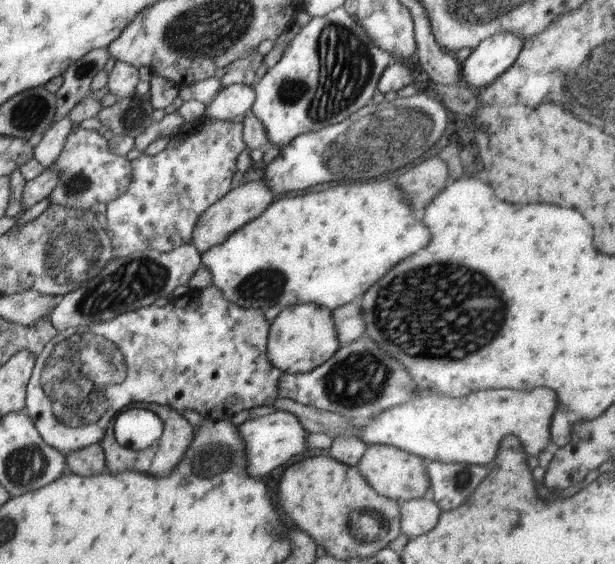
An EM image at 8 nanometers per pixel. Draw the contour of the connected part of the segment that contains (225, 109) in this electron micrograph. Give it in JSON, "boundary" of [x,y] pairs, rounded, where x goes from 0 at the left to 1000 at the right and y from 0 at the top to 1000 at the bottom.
{"boundary":[[[397,147],[361,154],[348,177],[333,191],[332,207],[356,215],[377,215],[384,206],[407,200],[415,179],[415,160]]]}

